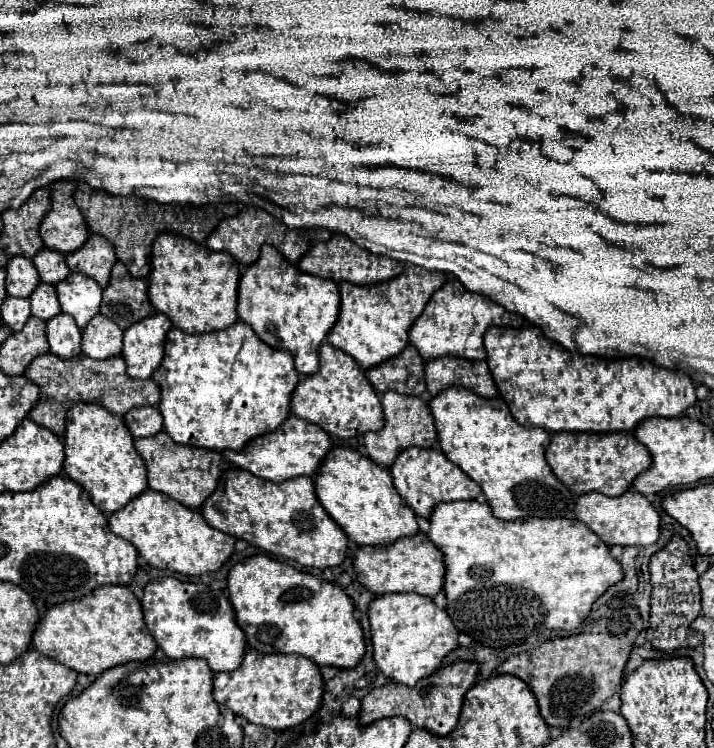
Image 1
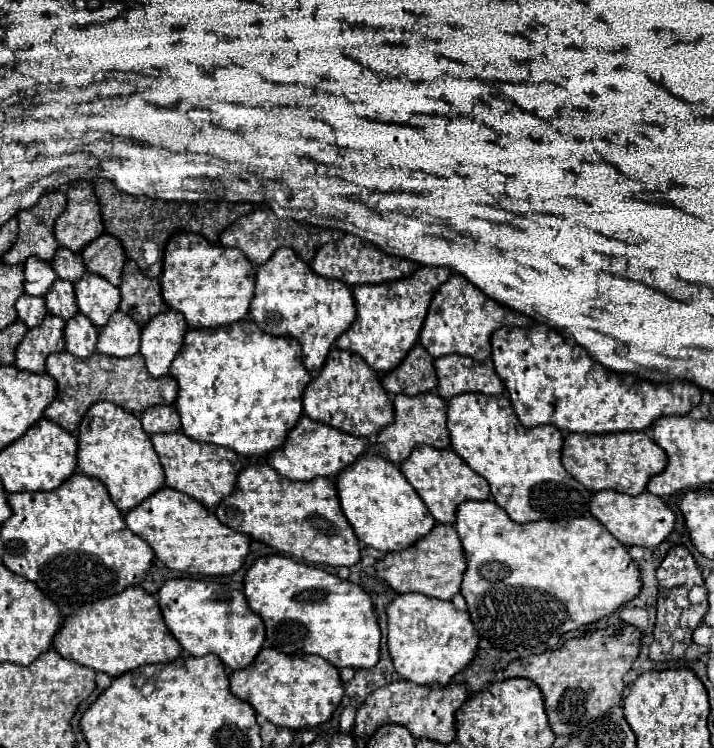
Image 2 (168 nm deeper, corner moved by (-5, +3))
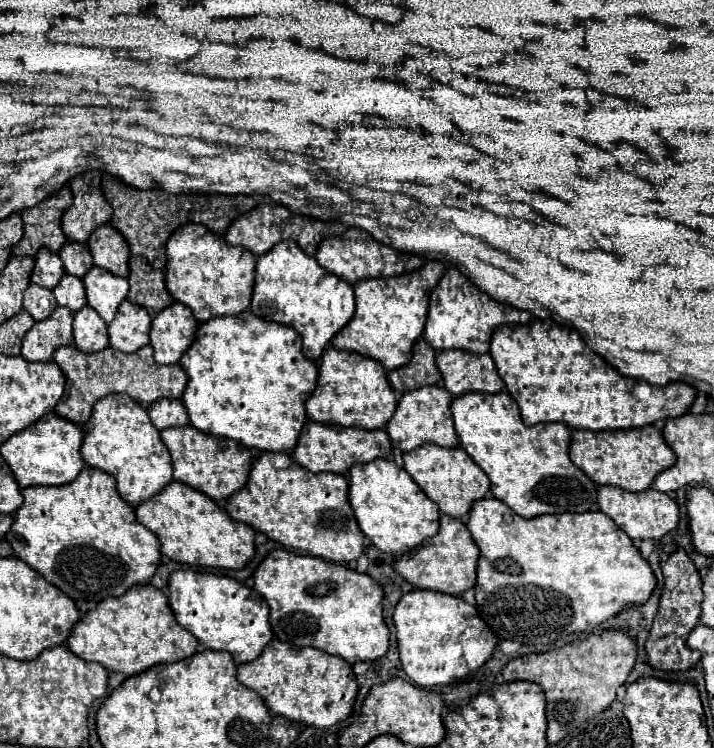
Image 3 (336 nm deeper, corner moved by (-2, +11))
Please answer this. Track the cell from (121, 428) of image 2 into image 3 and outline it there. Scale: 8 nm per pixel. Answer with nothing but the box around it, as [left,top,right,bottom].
[81,394,173,506]

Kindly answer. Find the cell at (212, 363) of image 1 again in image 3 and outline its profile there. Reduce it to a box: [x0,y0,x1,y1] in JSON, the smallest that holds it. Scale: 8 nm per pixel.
[181,312,317,452]

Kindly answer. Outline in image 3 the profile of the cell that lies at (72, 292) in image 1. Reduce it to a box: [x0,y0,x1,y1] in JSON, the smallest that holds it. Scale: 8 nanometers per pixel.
[83,266,129,324]

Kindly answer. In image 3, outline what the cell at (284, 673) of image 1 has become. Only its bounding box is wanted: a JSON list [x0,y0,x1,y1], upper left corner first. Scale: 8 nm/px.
[237,640,359,728]

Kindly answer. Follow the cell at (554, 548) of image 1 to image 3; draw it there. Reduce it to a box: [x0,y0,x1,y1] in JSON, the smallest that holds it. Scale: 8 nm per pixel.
[467,498,655,644]

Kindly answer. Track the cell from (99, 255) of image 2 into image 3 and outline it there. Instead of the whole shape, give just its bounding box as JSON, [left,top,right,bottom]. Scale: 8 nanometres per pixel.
[89,224,129,276]

